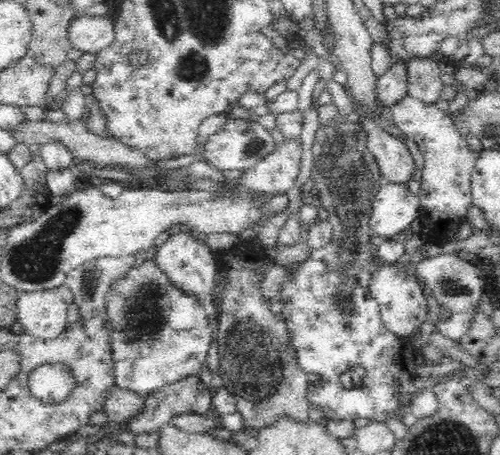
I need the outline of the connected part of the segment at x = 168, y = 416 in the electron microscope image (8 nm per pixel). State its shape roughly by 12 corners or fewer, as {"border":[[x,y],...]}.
{"border":[[199,371],[147,395],[128,431],[159,431],[183,414],[212,412]]}

